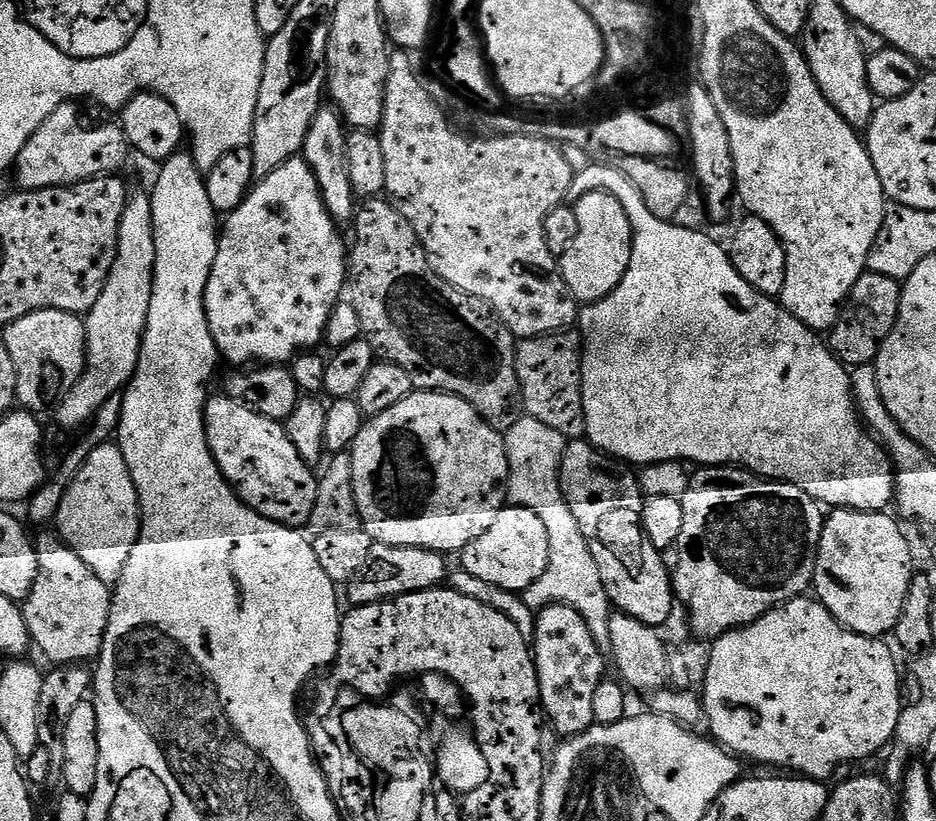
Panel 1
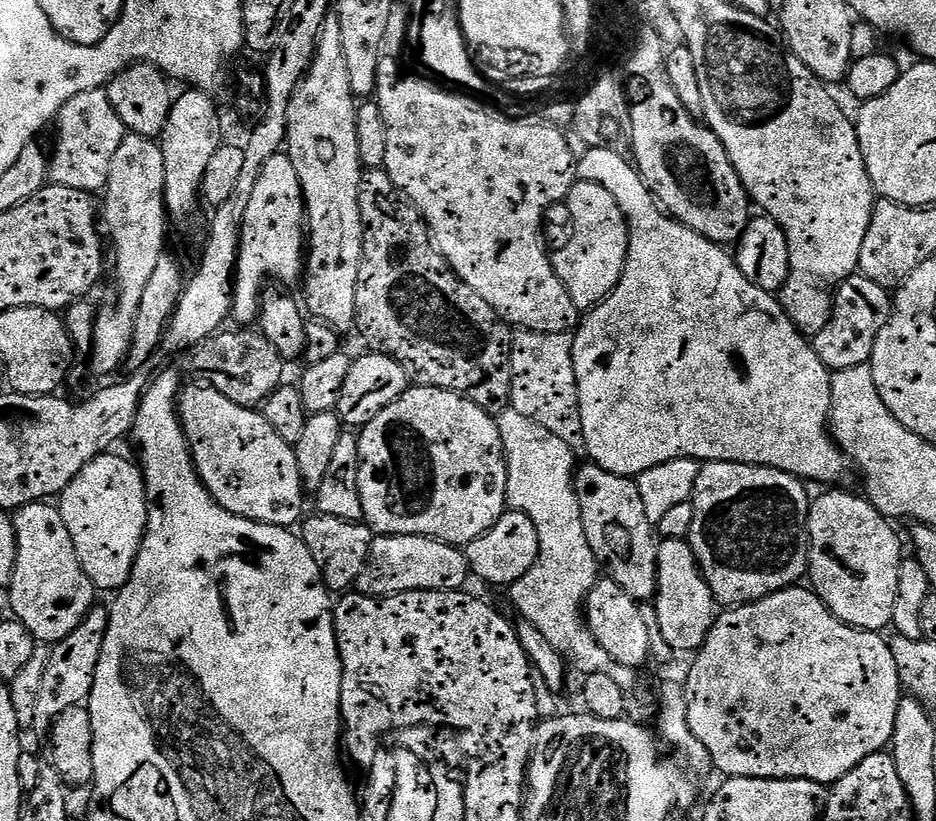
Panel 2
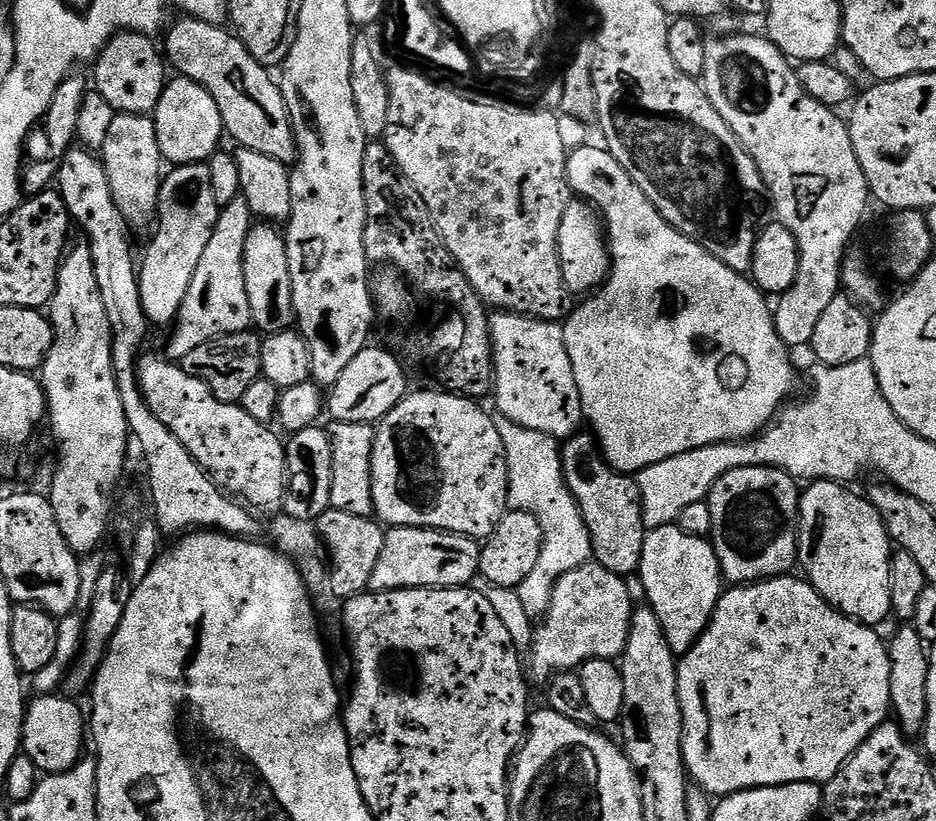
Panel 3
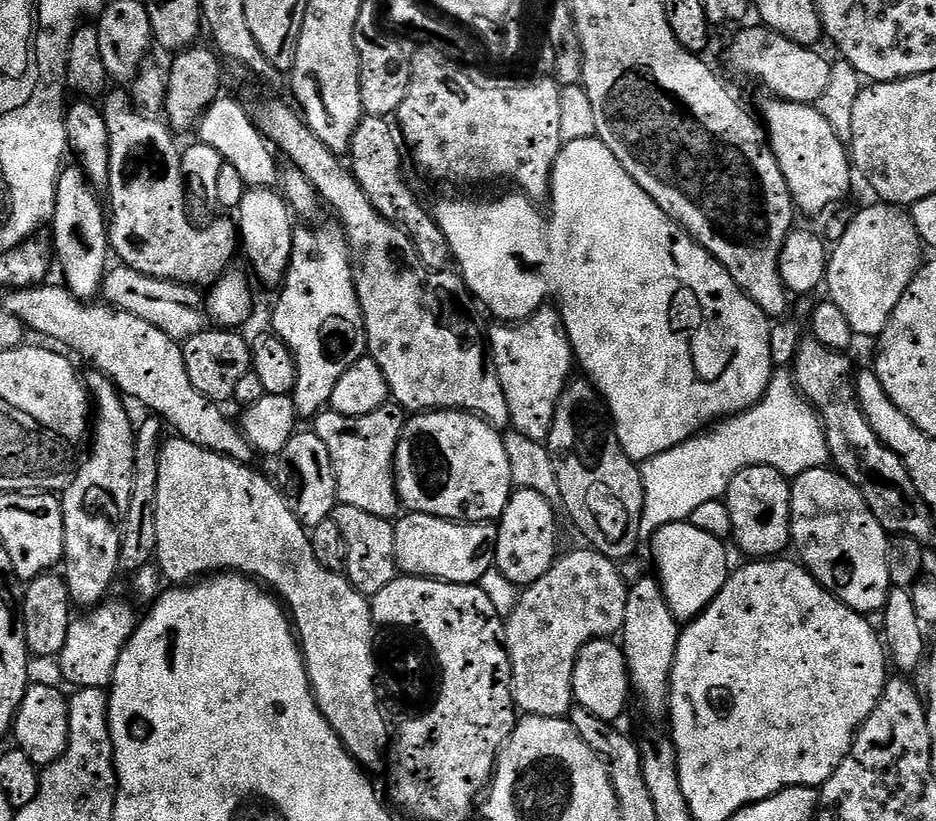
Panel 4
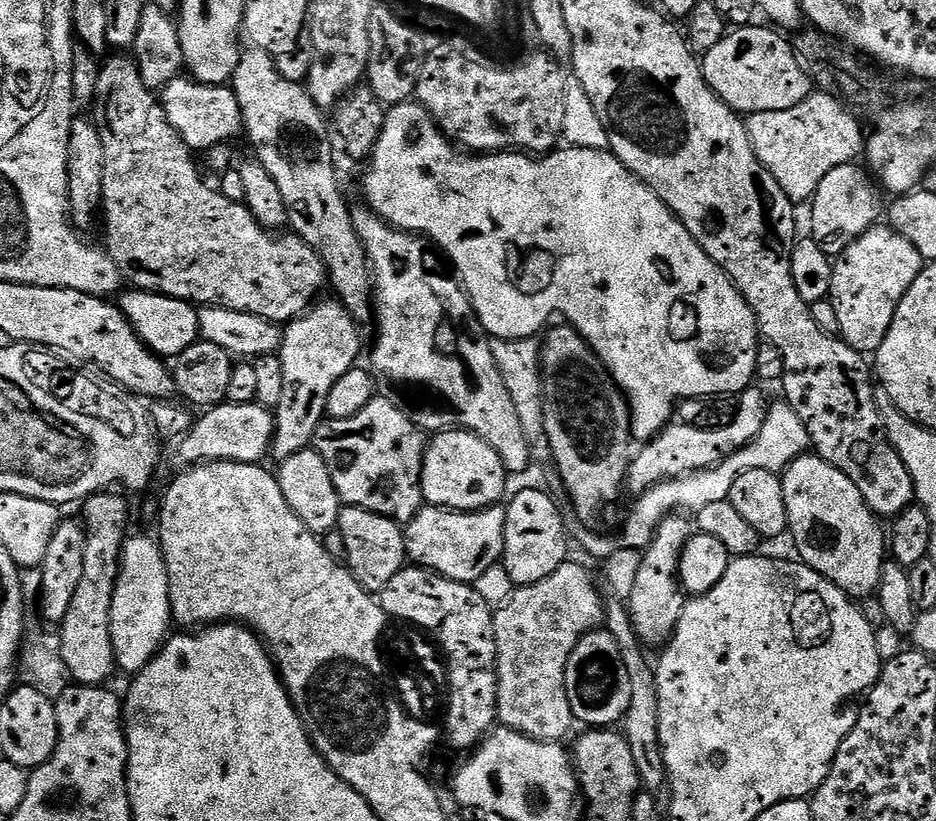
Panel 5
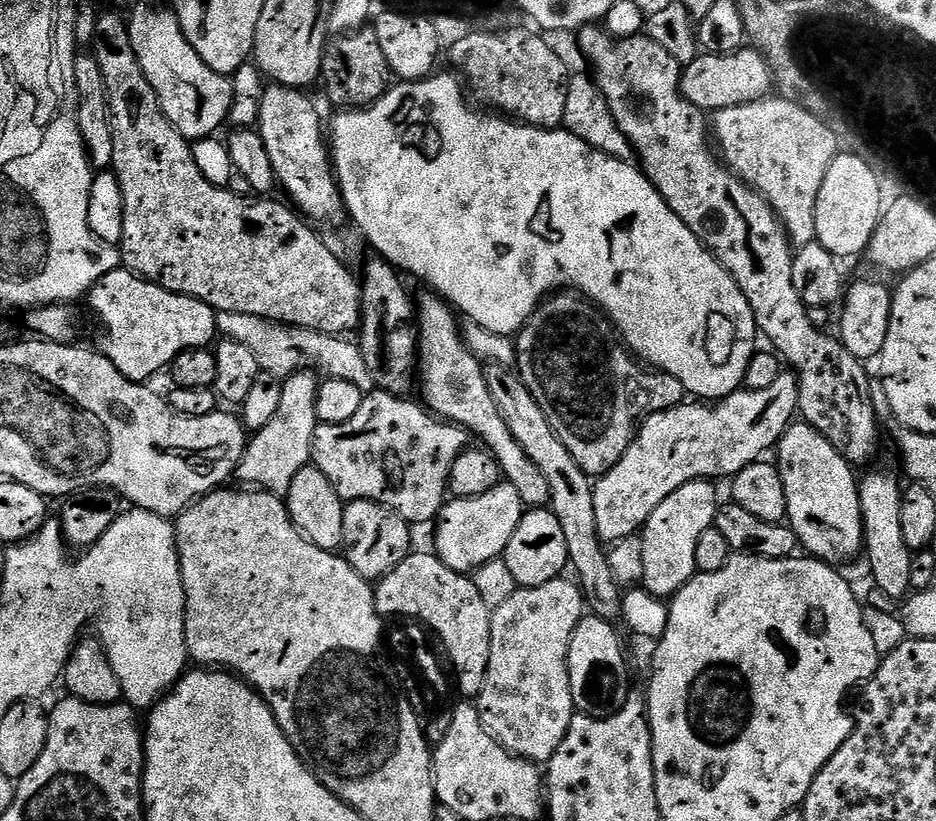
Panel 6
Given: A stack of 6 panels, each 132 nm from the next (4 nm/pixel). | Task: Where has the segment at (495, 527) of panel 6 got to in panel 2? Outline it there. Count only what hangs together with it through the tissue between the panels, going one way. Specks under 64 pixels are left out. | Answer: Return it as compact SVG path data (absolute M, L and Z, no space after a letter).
M377 535L370 546L366 566L354 588L364 596L393 596L399 592L458 592L470 580L467 555L457 545L432 536Z

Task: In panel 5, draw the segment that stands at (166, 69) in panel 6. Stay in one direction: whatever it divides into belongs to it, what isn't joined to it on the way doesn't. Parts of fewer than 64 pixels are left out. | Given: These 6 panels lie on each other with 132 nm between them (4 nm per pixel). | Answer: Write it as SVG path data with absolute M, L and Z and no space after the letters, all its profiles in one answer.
M177 78L171 80L169 84L167 84L167 86L162 89L162 103L164 105L164 113L166 114L166 118L174 126L174 130L176 131L176 133L181 136L185 140L185 142L188 143L189 148L193 150L199 150L199 148L201 148L201 150L207 150L214 147L216 143L235 141L235 136L237 135L239 137L241 135L242 121L240 119L240 107L238 106L236 95L233 94L231 87L221 86L219 84L198 84L191 78Z

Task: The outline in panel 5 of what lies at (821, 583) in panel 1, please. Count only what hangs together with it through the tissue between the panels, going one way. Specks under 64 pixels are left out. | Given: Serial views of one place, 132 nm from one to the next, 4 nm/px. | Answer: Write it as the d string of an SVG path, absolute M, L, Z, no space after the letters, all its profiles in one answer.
M818 454L798 457L789 468L784 469L782 479L788 511L788 532L796 543L795 555L809 568L834 582L834 586L841 588L848 596L861 598L860 596L868 596L871 592L873 595L880 587L880 575L886 563L886 532L885 529L884 532L880 529L881 521L870 510L870 506L866 506L858 486L850 482L842 470L830 466L830 462Z

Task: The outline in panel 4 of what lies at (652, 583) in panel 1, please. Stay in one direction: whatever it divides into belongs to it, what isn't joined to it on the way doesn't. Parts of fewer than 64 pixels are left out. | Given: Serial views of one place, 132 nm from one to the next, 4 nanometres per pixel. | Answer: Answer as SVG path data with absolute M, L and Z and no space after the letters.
M573 379L564 389L546 447L552 453L562 505L568 511L569 518L576 523L577 530L588 539L585 541L606 558L617 562L635 557L636 543L642 540L640 523L644 509L644 483L637 461L631 460L622 450L616 429L610 423L608 406L591 380Z

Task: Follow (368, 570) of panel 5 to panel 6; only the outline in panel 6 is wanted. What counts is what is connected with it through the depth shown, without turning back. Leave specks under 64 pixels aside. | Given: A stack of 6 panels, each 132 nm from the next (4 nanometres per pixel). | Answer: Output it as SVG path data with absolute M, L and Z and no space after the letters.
M350 500L345 503L342 514L342 555L363 580L379 582L413 551L412 532L410 525L394 510L378 502Z

